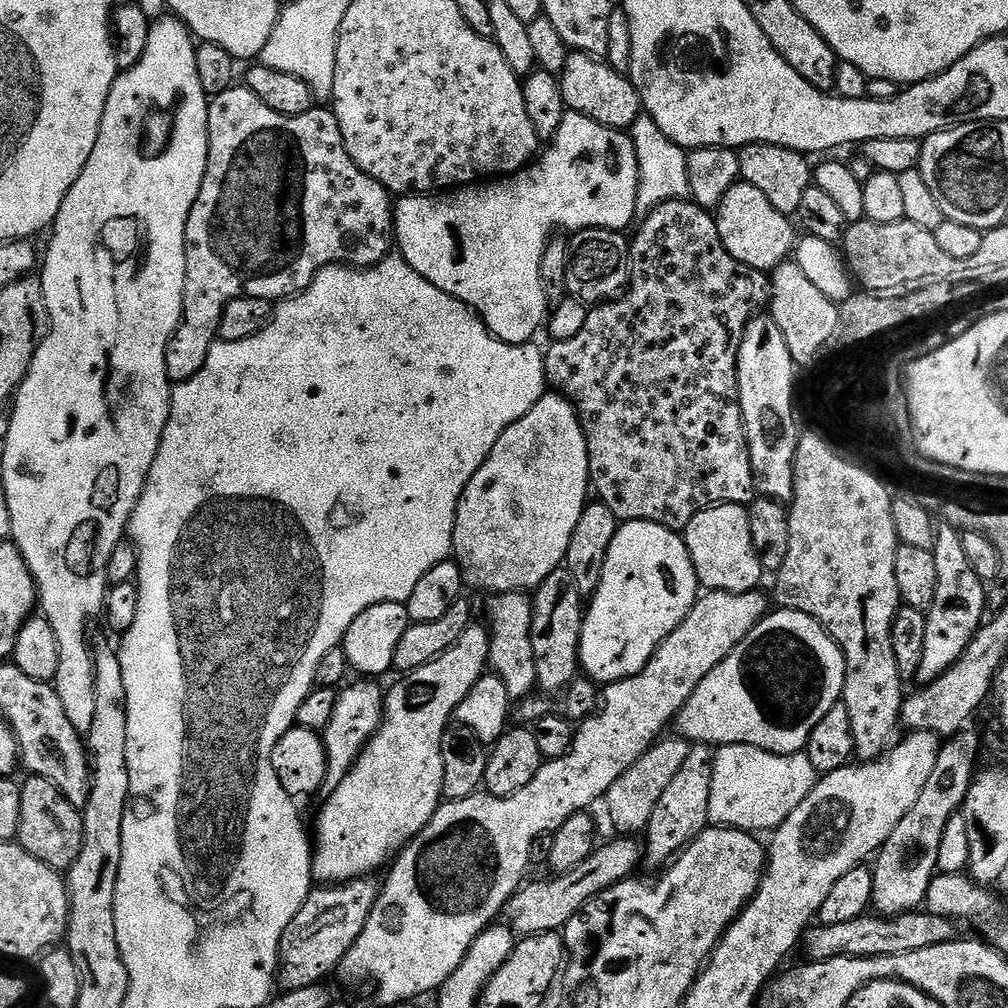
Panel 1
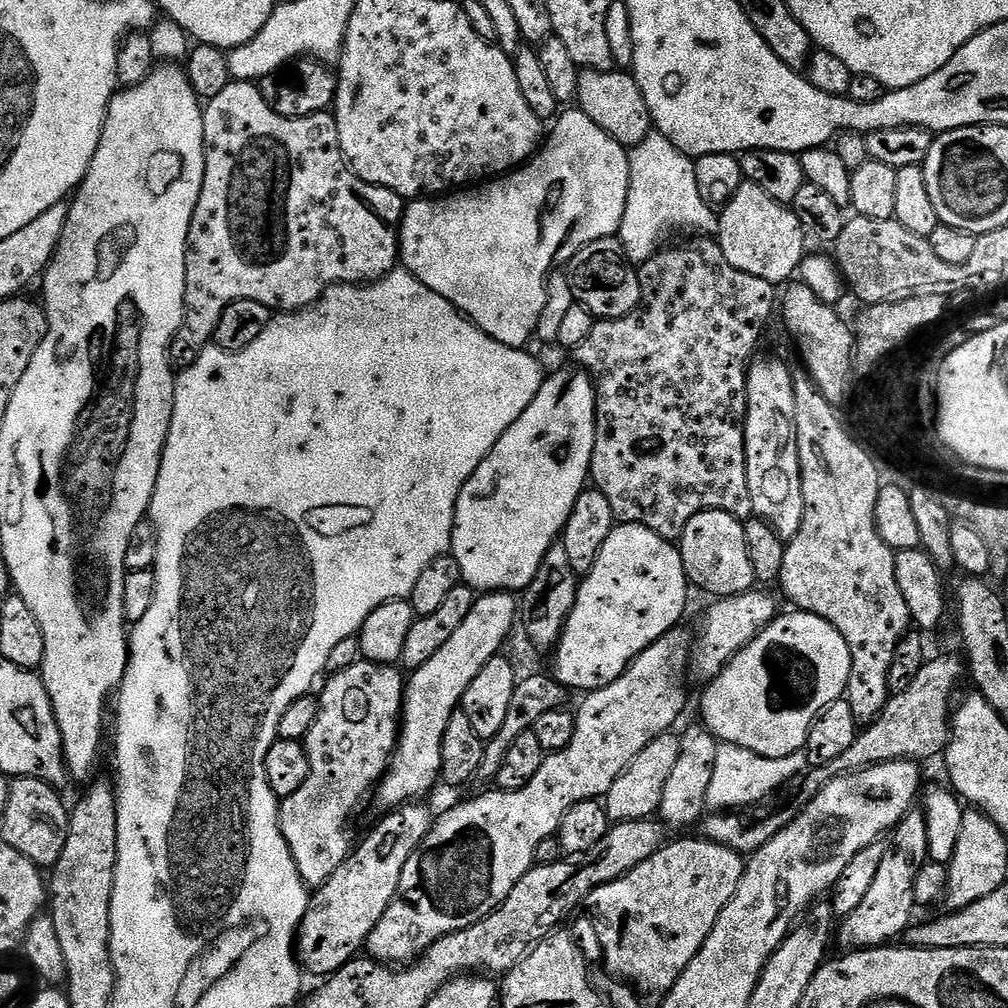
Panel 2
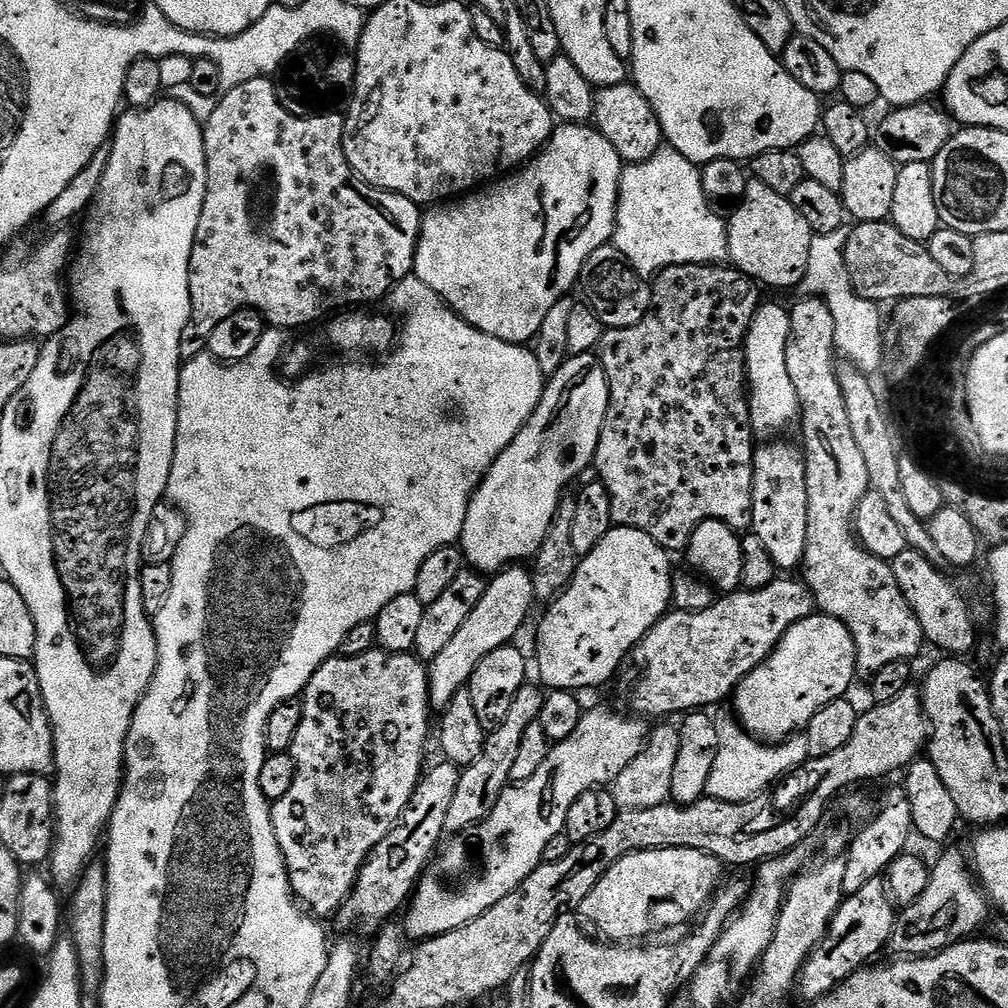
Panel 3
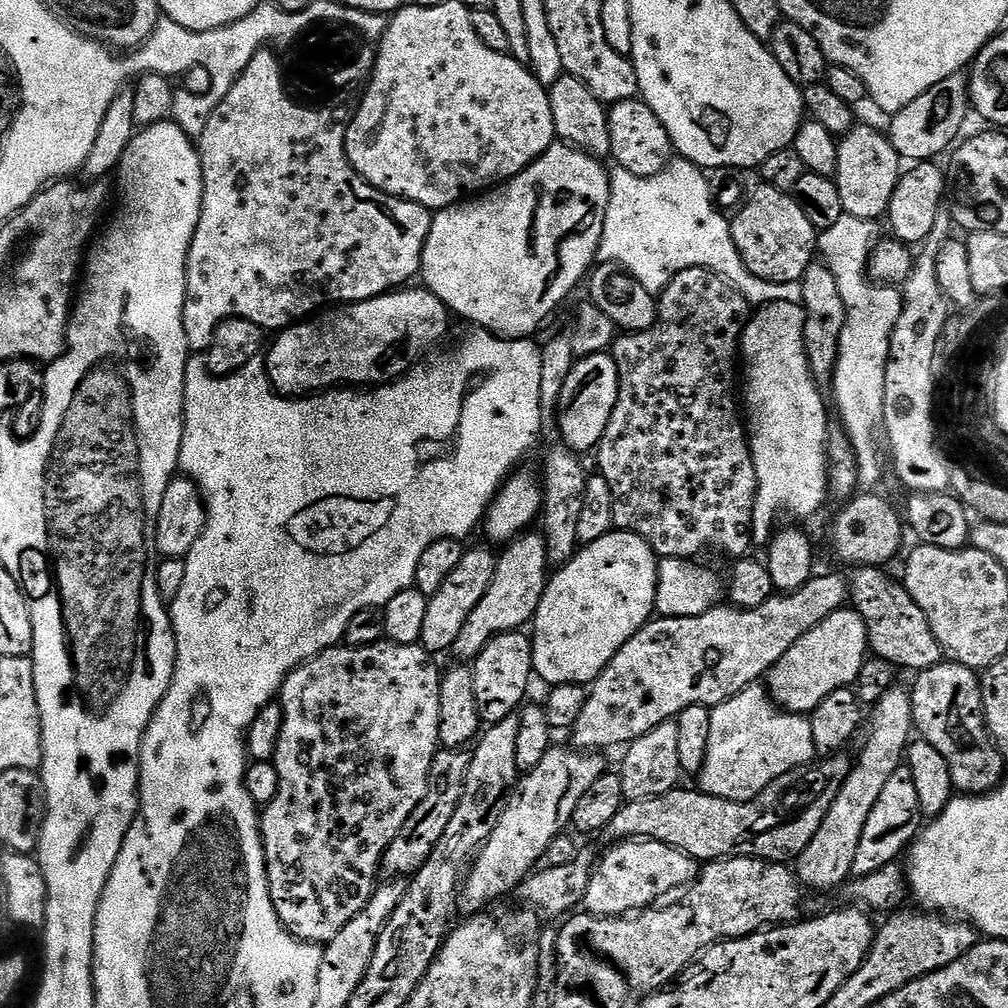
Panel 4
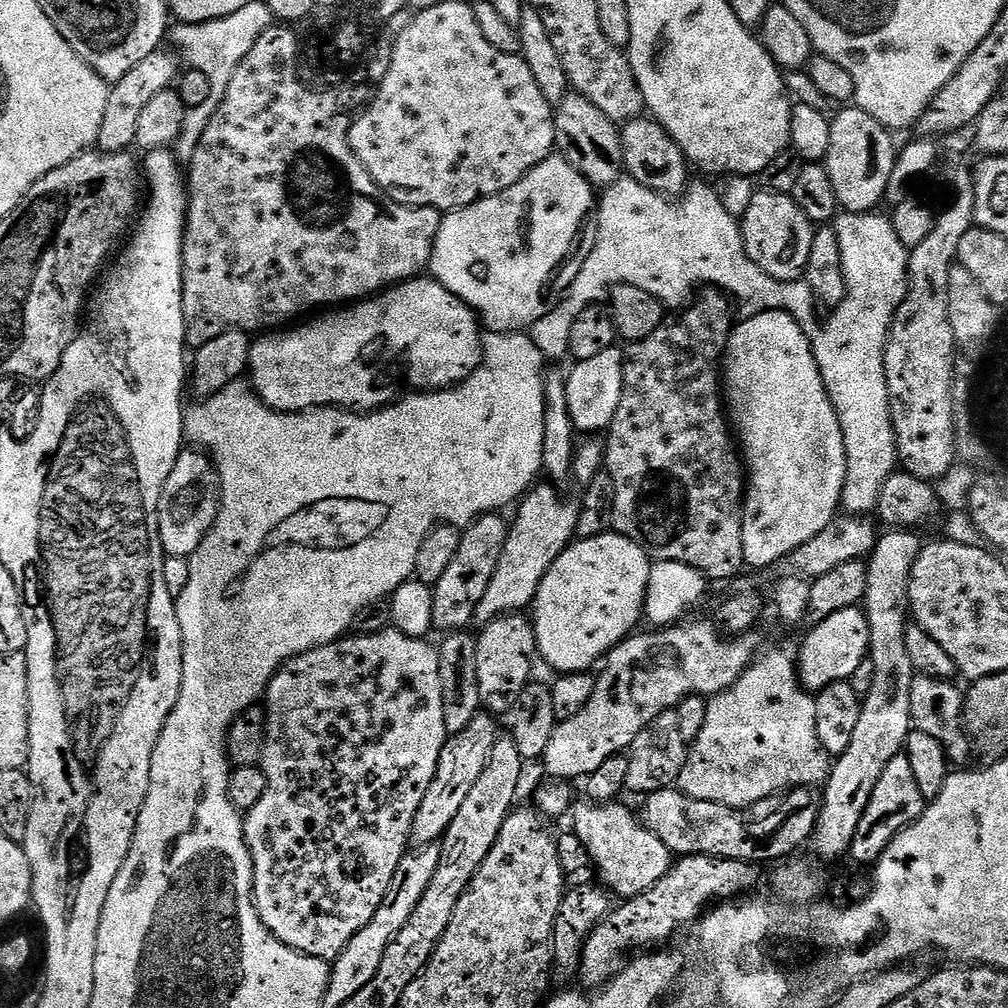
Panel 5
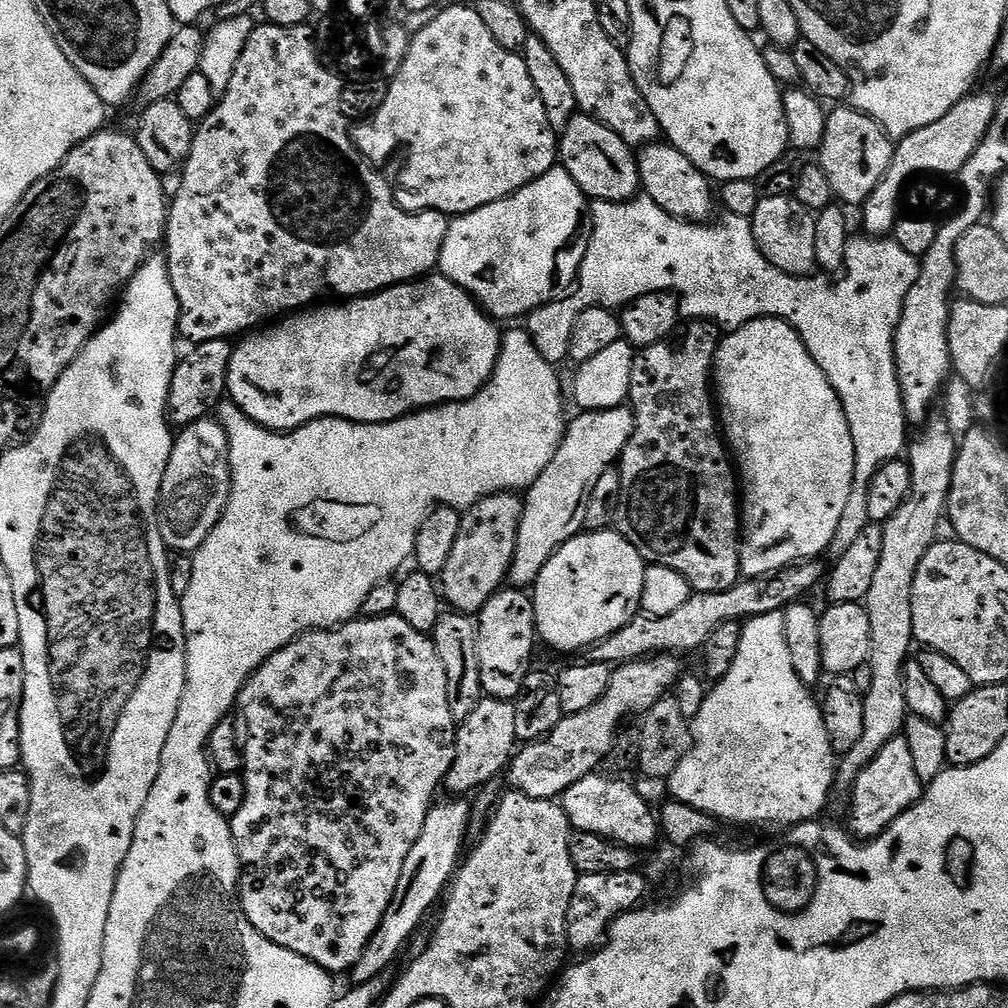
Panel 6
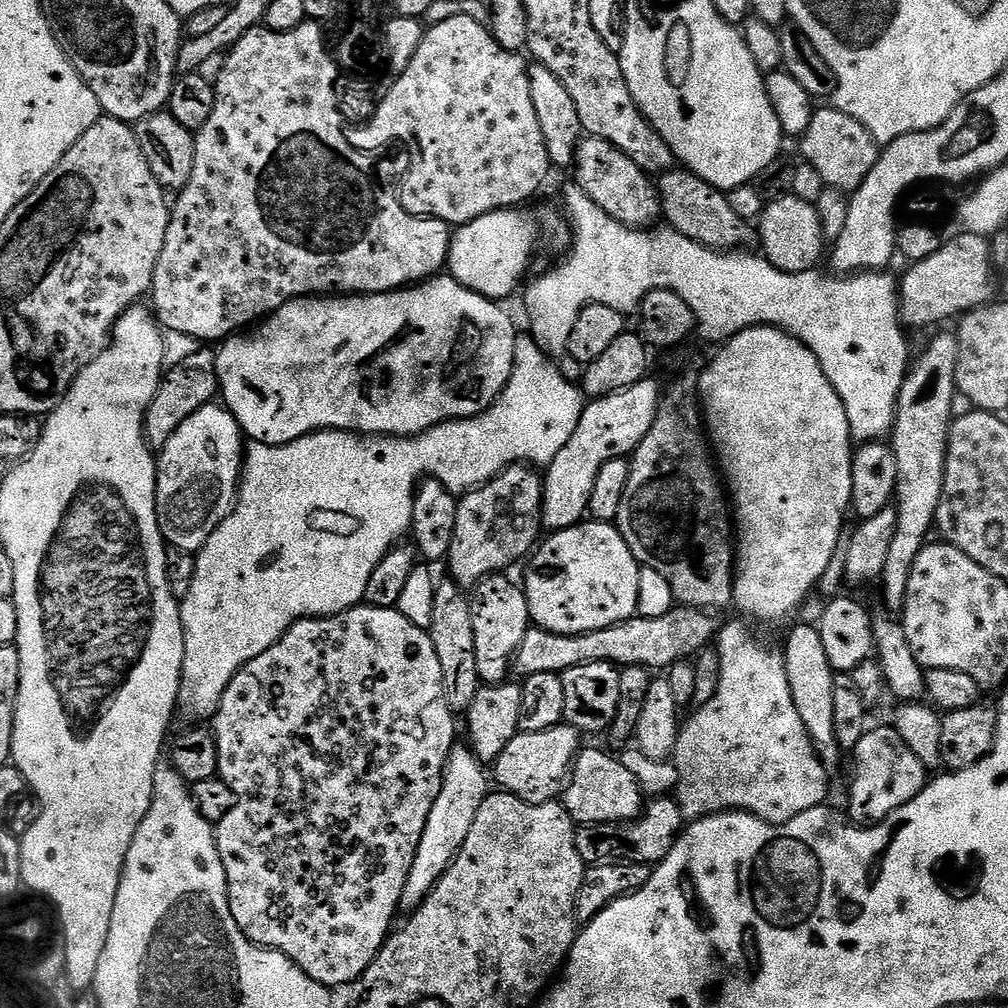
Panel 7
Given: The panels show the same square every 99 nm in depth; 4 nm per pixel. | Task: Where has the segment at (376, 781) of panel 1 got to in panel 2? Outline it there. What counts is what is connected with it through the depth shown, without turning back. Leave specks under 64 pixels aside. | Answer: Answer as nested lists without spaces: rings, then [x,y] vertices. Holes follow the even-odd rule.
[[[489,592],[477,595],[474,607],[469,616],[462,622],[462,626],[450,637],[450,642],[426,662],[426,666],[415,669],[407,677],[404,689],[404,711],[400,721],[400,738],[396,742],[396,753],[392,756],[392,762],[388,765],[387,772],[380,779],[375,789],[375,799],[380,799],[384,810],[399,808],[400,805],[424,798],[440,780],[440,767],[442,766],[442,738],[446,734],[446,726],[450,718],[460,708],[460,699],[466,694],[466,686],[478,678],[478,670],[490,662],[490,658],[501,655],[504,639],[512,632],[512,627],[518,624],[518,600],[511,592]]]

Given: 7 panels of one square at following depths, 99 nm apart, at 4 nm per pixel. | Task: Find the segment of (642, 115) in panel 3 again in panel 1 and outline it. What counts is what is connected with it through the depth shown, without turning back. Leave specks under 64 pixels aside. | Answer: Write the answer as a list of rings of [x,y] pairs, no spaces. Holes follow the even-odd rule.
[[[569,51],[566,58],[566,66],[559,73],[562,98],[566,102],[569,112],[577,112],[602,126],[610,126],[621,130],[631,129],[632,123],[642,114],[642,105],[638,90],[632,84],[631,79],[623,72],[615,72],[603,59],[588,56],[585,52]]]

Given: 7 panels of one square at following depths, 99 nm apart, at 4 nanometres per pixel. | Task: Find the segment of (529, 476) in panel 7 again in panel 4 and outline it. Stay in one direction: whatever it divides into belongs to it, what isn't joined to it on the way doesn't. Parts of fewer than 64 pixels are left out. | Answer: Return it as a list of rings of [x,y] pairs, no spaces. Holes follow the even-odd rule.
[[[469,547],[462,562],[458,562],[457,568],[450,573],[450,578],[446,578],[446,583],[438,589],[438,594],[428,597],[426,618],[420,635],[420,644],[426,651],[433,654],[451,653],[454,642],[458,642],[458,634],[462,634],[462,626],[466,626],[466,618],[474,614],[474,606],[482,602],[482,594],[490,590],[497,553],[491,547],[488,548]]]

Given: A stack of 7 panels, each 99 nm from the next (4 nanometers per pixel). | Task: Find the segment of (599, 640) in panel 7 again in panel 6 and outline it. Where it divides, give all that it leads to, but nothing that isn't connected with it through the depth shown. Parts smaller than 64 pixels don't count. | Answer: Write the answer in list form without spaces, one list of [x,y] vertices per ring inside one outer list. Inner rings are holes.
[[[819,559],[797,562],[784,566],[767,578],[741,579],[740,583],[730,586],[730,590],[721,592],[692,592],[678,610],[665,616],[646,616],[638,614],[622,630],[610,634],[602,642],[593,644],[587,649],[586,656],[591,663],[619,666],[629,664],[632,660],[643,660],[657,654],[699,653],[704,647],[706,638],[723,624],[747,622],[756,616],[778,612],[789,604],[799,601],[816,583],[823,581],[826,568],[820,565]]]

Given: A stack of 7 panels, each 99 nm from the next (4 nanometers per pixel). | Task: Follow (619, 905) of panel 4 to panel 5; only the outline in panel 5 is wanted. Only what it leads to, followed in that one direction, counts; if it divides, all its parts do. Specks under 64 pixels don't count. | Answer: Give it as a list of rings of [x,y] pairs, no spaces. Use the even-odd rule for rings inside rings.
[[[621,802],[583,803],[577,803],[571,809],[570,828],[578,838],[582,838],[582,846],[588,848],[592,859],[592,868],[600,875],[601,882],[609,888],[605,888],[609,893],[617,897],[620,895],[620,898],[637,896],[653,888],[670,871],[674,853],[642,823],[637,813],[635,816]]]

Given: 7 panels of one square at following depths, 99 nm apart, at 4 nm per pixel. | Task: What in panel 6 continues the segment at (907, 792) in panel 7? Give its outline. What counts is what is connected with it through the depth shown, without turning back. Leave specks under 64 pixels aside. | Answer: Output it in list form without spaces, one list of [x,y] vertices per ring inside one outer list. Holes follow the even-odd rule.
[[[901,734],[895,736],[872,761],[863,768],[856,779],[855,784],[851,785],[852,792],[852,828],[850,832],[857,841],[867,842],[873,840],[876,836],[881,836],[893,822],[895,822],[906,810],[910,810],[920,801],[922,795],[922,785],[918,774],[914,774],[914,762],[910,755],[910,742]]]

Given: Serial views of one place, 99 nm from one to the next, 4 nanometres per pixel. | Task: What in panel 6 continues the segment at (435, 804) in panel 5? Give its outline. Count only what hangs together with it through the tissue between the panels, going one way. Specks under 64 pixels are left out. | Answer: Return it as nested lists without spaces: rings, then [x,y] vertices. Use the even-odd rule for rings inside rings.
[[[482,698],[478,706],[465,720],[459,721],[456,729],[456,753],[454,762],[444,780],[443,787],[449,788],[451,795],[463,797],[464,792],[471,788],[483,789],[496,775],[503,773],[512,763],[512,757],[518,748],[518,741],[514,734],[515,703],[511,700],[489,700]]]

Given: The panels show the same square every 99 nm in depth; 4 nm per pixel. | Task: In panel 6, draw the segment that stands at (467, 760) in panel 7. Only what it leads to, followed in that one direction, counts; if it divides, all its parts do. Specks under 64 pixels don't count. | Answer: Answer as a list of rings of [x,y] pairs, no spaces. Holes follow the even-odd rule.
[[[448,798],[445,804],[433,803],[428,811],[426,826],[422,826],[422,834],[418,834],[418,842],[414,842],[414,850],[406,857],[402,865],[402,874],[398,878],[398,890],[394,890],[394,898],[366,950],[362,950],[362,958],[352,967],[350,973],[353,985],[370,982],[370,978],[385,975],[388,967],[400,956],[404,943],[415,934],[424,920],[424,915],[432,907],[441,903],[446,889],[451,885],[465,855],[464,839],[470,836],[470,825],[474,819],[472,804],[464,798]]]

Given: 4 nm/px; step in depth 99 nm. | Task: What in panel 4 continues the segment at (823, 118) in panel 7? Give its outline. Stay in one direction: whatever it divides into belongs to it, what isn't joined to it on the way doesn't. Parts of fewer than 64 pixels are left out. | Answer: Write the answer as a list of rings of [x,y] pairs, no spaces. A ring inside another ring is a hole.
[[[857,126],[838,140],[838,170],[834,177],[845,213],[879,221],[887,213],[894,186],[902,175],[902,161],[883,131]]]

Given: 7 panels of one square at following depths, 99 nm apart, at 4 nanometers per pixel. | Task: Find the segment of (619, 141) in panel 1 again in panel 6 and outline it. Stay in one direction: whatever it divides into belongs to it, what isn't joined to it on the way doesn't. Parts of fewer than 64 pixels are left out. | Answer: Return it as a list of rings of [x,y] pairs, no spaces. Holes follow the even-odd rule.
[[[557,166],[498,202],[490,202],[490,206],[455,217],[446,230],[438,268],[447,280],[453,280],[463,288],[497,321],[512,320],[515,316],[524,318],[543,304],[561,299],[575,285],[582,258],[588,249],[589,235],[584,191],[574,178],[570,178],[566,169]]]

